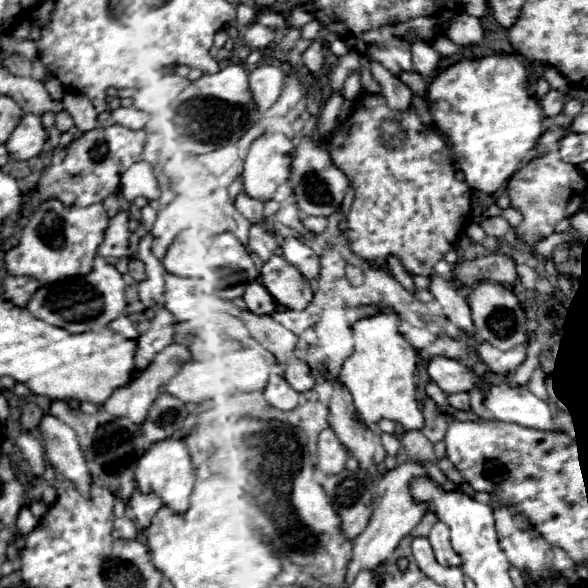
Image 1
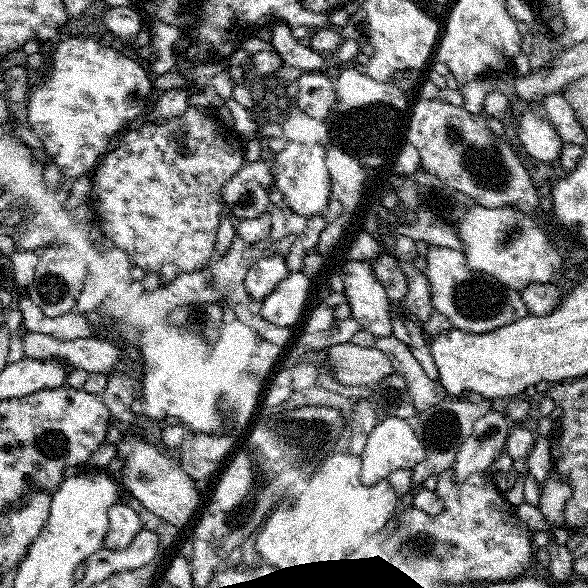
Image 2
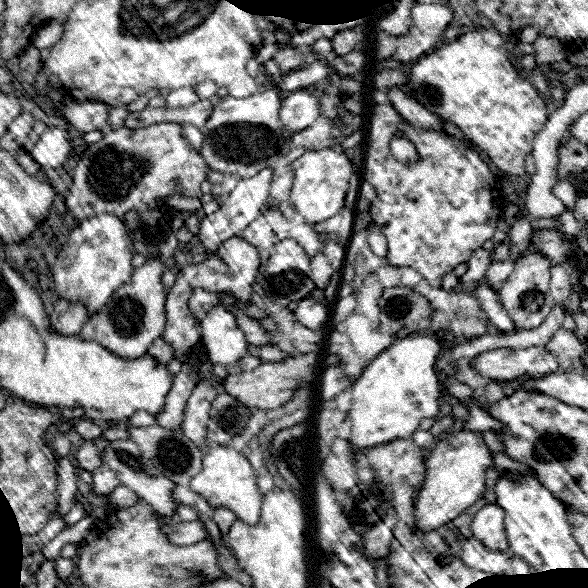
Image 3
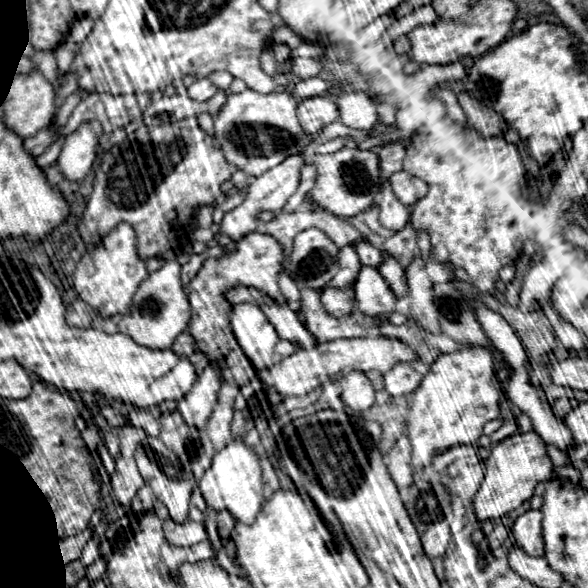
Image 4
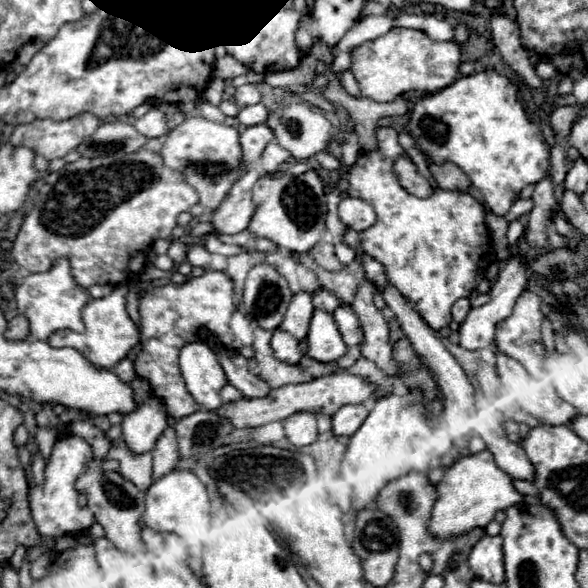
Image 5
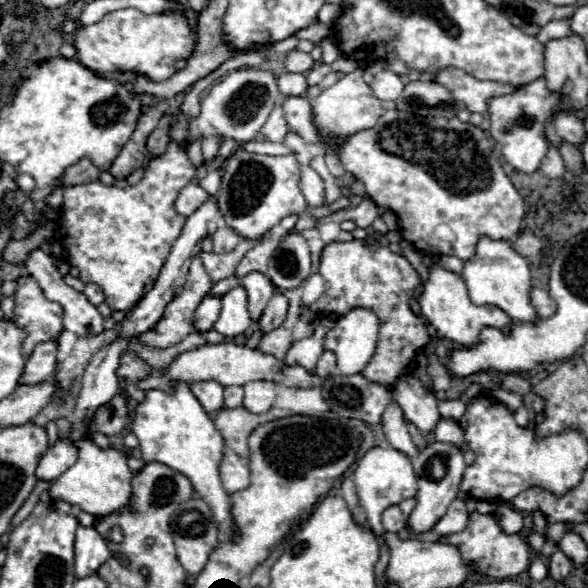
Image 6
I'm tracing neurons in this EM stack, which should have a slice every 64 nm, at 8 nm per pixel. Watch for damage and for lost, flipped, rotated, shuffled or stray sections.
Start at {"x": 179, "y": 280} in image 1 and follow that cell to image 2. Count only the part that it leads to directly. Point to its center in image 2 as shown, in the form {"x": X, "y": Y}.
{"x": 367, "y": 301}

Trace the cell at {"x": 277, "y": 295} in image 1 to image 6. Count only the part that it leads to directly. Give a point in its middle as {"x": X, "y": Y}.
{"x": 234, "y": 321}

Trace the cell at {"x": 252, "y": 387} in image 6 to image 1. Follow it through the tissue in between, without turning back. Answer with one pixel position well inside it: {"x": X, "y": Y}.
{"x": 280, "y": 395}

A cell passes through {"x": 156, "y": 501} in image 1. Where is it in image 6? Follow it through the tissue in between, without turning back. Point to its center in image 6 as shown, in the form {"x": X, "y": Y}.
{"x": 392, "y": 520}

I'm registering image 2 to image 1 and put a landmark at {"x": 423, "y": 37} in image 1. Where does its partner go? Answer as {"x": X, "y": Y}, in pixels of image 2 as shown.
{"x": 156, "y": 38}

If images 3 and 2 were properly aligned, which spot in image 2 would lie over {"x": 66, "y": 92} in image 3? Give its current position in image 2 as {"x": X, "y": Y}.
{"x": 509, "y": 72}

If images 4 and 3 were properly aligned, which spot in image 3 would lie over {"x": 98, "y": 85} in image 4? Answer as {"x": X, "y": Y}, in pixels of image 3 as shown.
{"x": 66, "y": 91}

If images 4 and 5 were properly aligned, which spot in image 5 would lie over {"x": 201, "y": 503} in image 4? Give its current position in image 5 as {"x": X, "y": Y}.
{"x": 146, "y": 522}

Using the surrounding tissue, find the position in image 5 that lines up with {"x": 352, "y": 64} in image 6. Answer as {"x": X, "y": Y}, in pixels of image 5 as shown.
{"x": 190, "y": 100}

